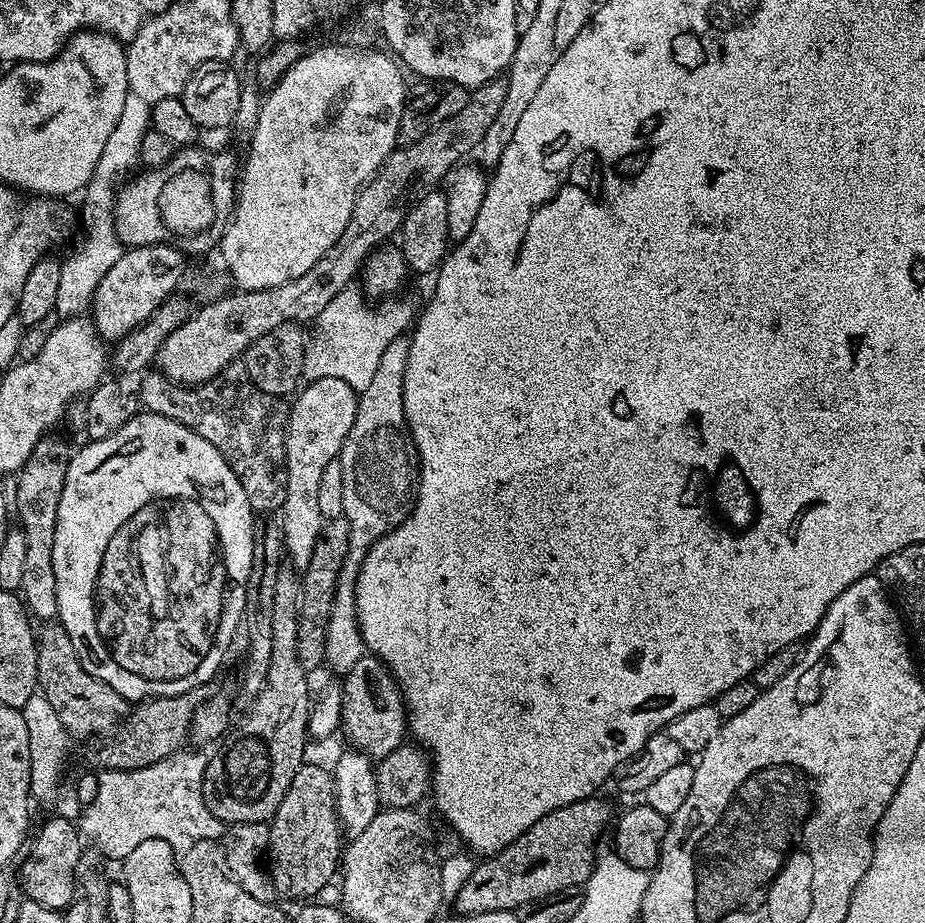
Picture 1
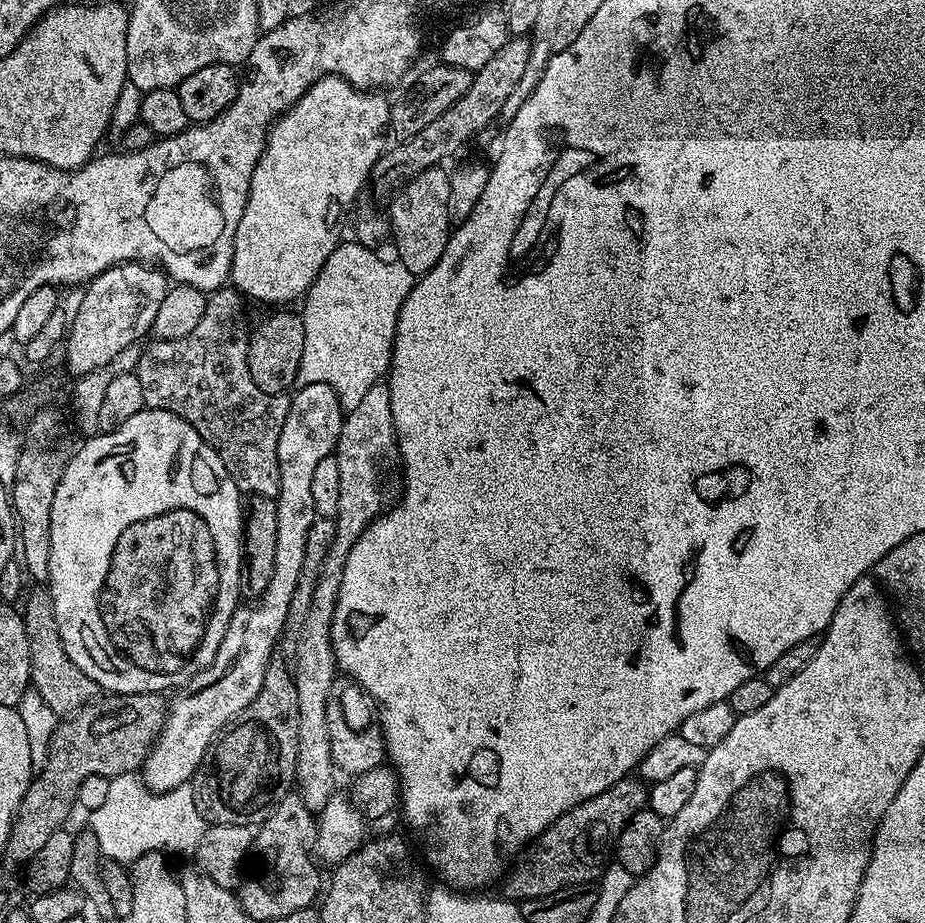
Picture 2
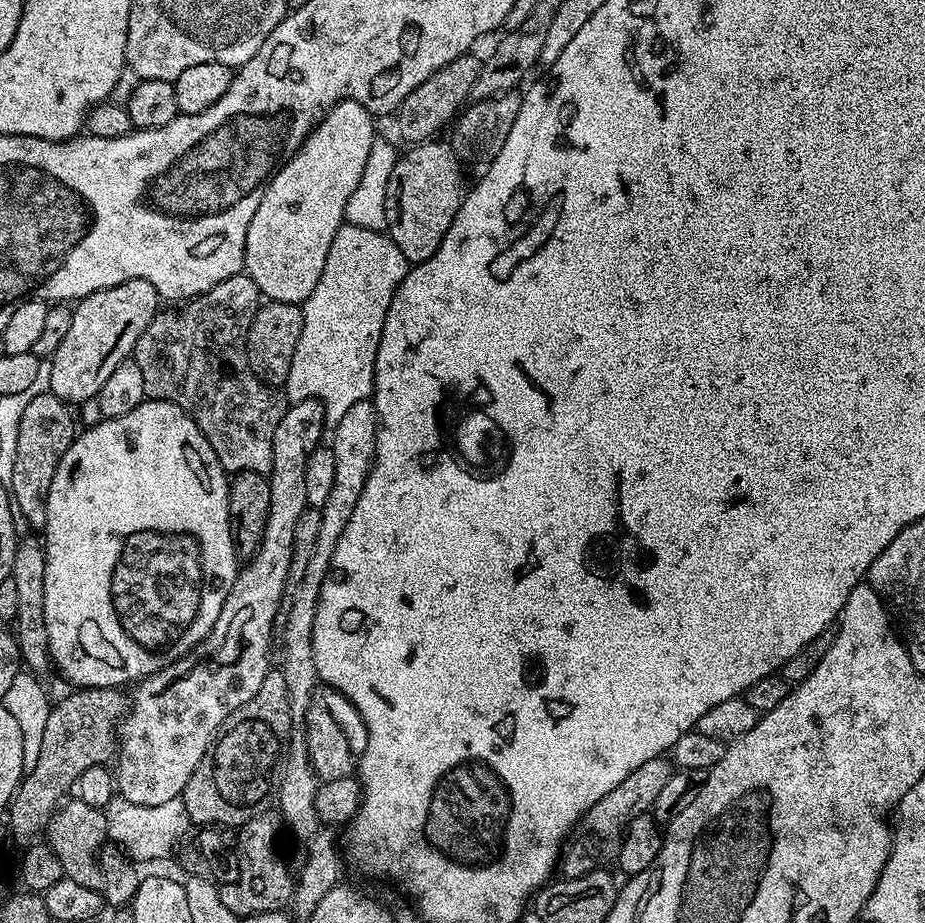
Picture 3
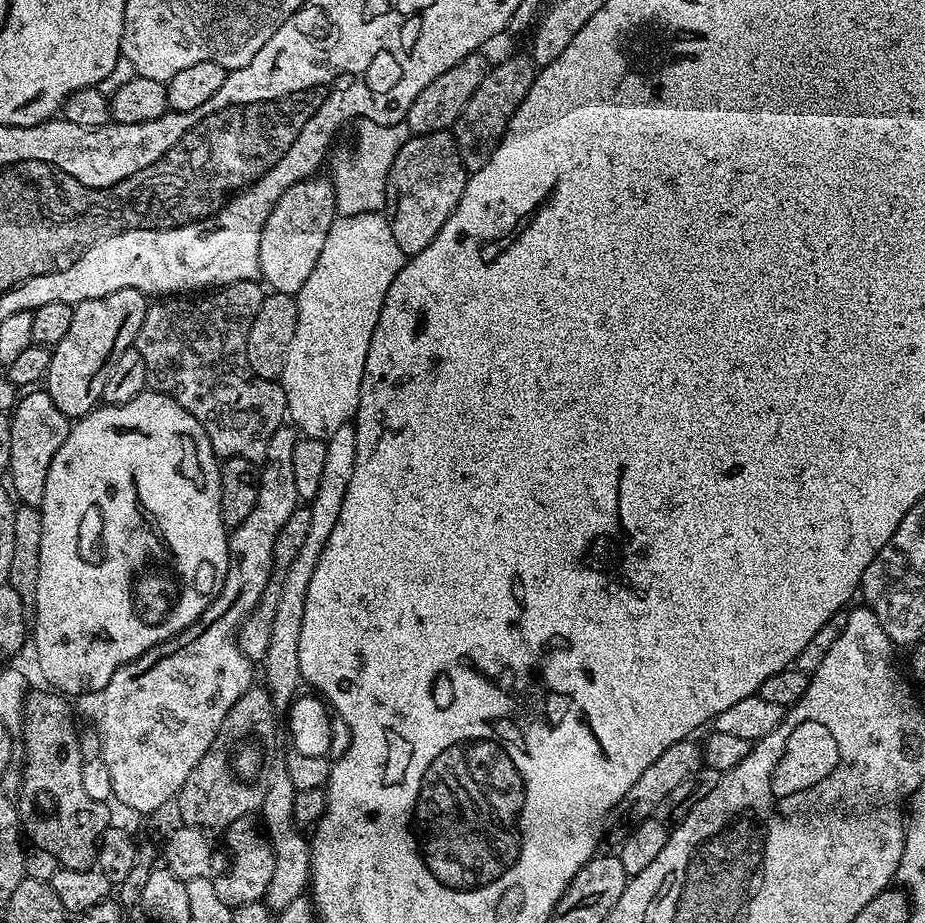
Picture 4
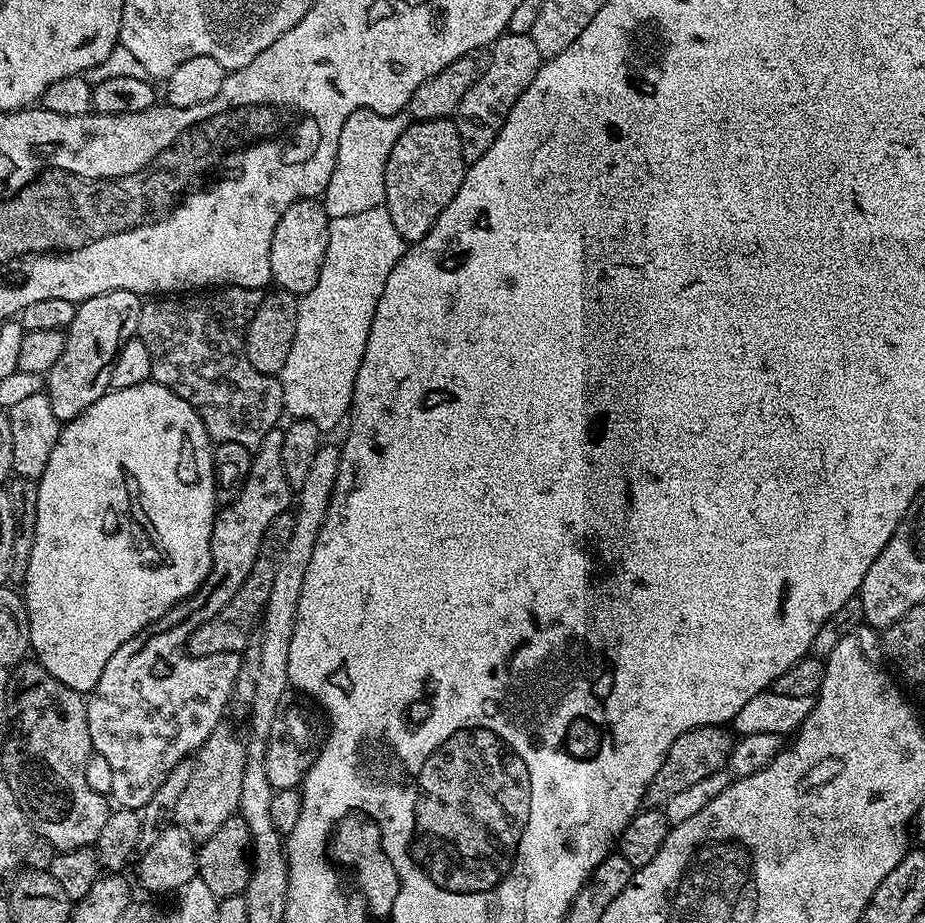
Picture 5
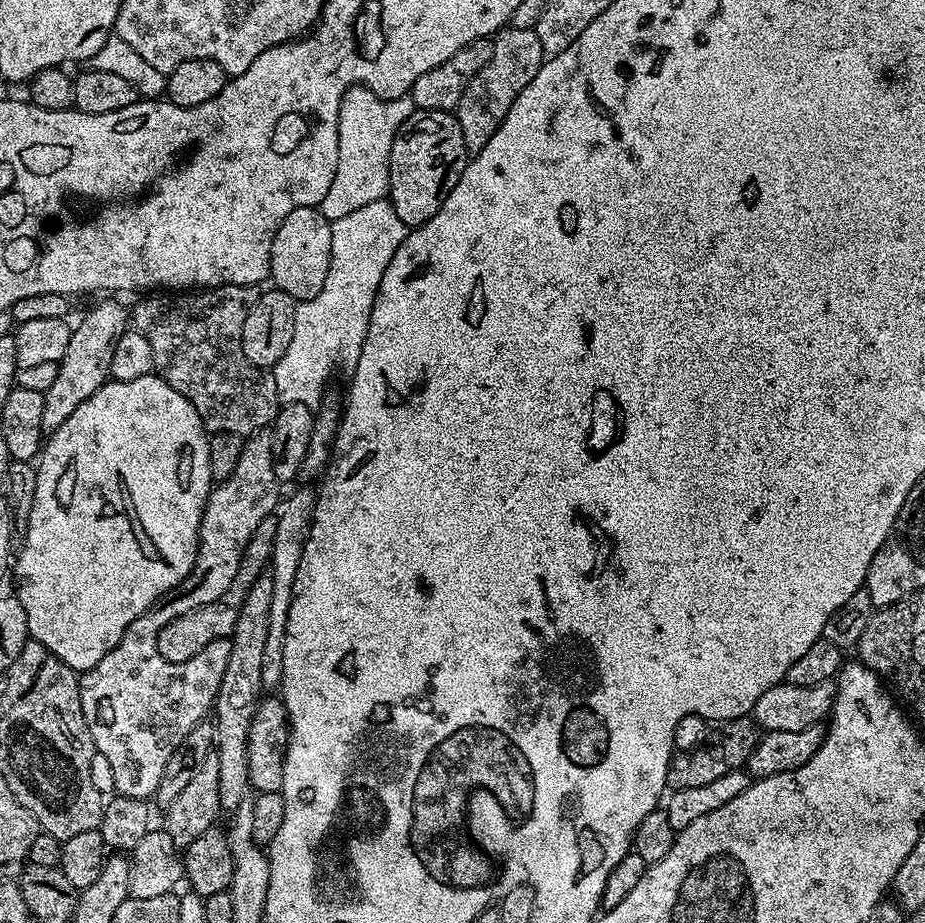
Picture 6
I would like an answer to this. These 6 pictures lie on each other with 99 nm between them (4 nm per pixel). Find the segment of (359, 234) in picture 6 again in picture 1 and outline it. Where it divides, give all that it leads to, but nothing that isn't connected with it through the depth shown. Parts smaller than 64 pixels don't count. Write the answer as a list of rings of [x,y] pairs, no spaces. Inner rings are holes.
[[[359,287],[344,288],[342,294],[338,294],[338,298],[334,298],[334,302],[330,302],[330,306],[326,306],[311,325],[304,350],[303,379],[339,378],[358,394],[366,390],[378,371],[378,362],[386,346],[390,346],[394,338],[405,335],[418,315],[418,304],[416,308],[414,301],[400,299],[388,298],[377,303],[380,304],[377,308],[371,308]]]

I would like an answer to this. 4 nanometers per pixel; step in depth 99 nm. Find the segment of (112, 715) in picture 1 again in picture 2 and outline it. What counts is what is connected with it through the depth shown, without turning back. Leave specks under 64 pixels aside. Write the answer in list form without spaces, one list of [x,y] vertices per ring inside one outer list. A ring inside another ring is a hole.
[[[36,586],[36,589],[30,592],[27,593],[28,601],[27,596],[23,601],[22,615],[26,638],[30,642],[31,687],[38,694],[42,694],[42,698],[46,698],[46,706],[50,706],[50,710],[54,710],[57,717],[67,718],[97,699],[98,686],[90,677],[82,674],[82,670],[78,670],[74,662],[70,662],[70,654],[66,654],[66,646],[62,646],[62,634],[58,634],[58,622],[54,618],[52,593],[44,586]]]

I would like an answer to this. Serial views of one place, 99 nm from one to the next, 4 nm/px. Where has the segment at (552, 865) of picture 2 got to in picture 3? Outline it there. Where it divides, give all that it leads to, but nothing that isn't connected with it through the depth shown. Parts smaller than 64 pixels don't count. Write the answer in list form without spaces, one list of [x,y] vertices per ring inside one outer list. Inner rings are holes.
[[[659,756],[642,762],[634,774],[622,778],[606,798],[598,798],[590,810],[573,826],[566,837],[566,847],[558,861],[558,868],[567,878],[578,878],[587,872],[601,871],[608,863],[615,861],[620,854],[620,843],[624,841],[624,832],[634,818],[651,813],[656,807],[656,799],[662,786],[670,782],[674,765],[671,759]]]

